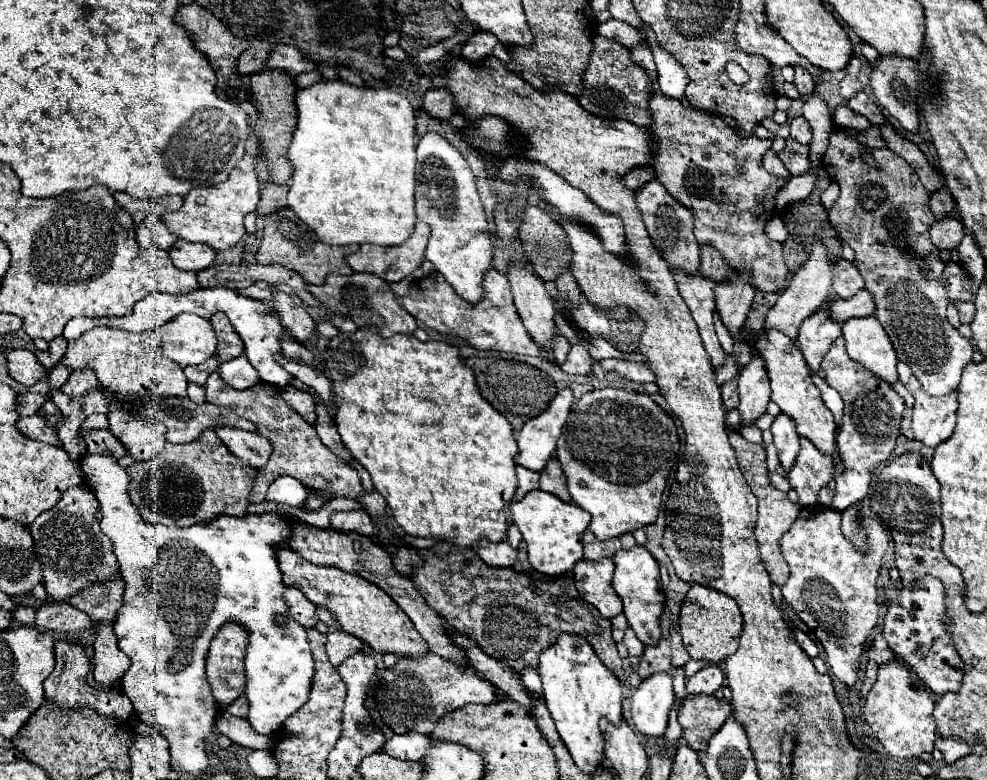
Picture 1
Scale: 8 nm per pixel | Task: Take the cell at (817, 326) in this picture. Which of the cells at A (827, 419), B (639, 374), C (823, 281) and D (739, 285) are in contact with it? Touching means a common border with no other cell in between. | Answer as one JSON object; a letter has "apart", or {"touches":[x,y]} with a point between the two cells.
{"A":{"touches":[804,359]},"B":"apart","C":{"touches":[806,318]},"D":"apart"}

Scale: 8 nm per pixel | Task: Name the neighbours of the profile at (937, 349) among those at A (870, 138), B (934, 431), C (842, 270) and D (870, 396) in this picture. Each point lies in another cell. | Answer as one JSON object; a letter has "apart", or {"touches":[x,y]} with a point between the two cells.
{"A":{"touches":[866,144]},"B":{"touches":[920,382]},"C":{"touches":[859,273]},"D":"apart"}

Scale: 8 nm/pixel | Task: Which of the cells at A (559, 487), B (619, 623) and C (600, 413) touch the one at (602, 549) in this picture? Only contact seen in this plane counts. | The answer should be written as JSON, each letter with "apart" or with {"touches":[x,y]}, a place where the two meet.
{"A":"apart","B":"apart","C":{"touches":[607,538]}}

